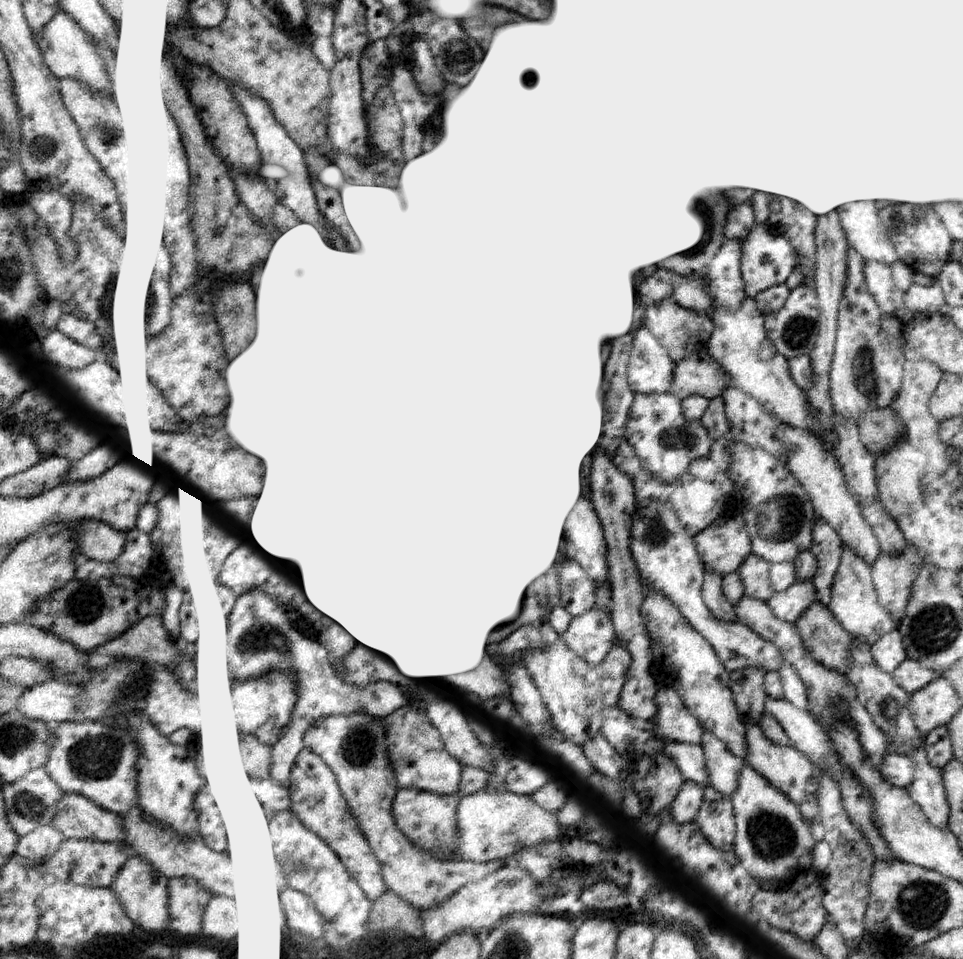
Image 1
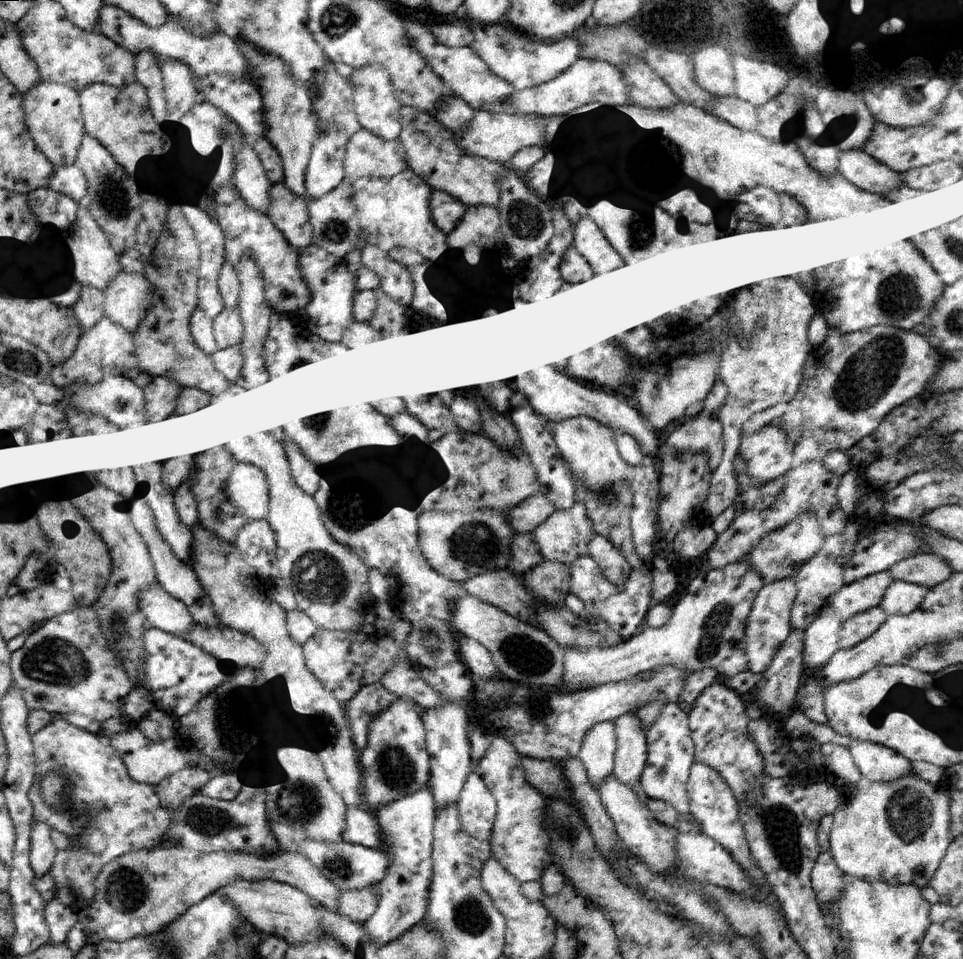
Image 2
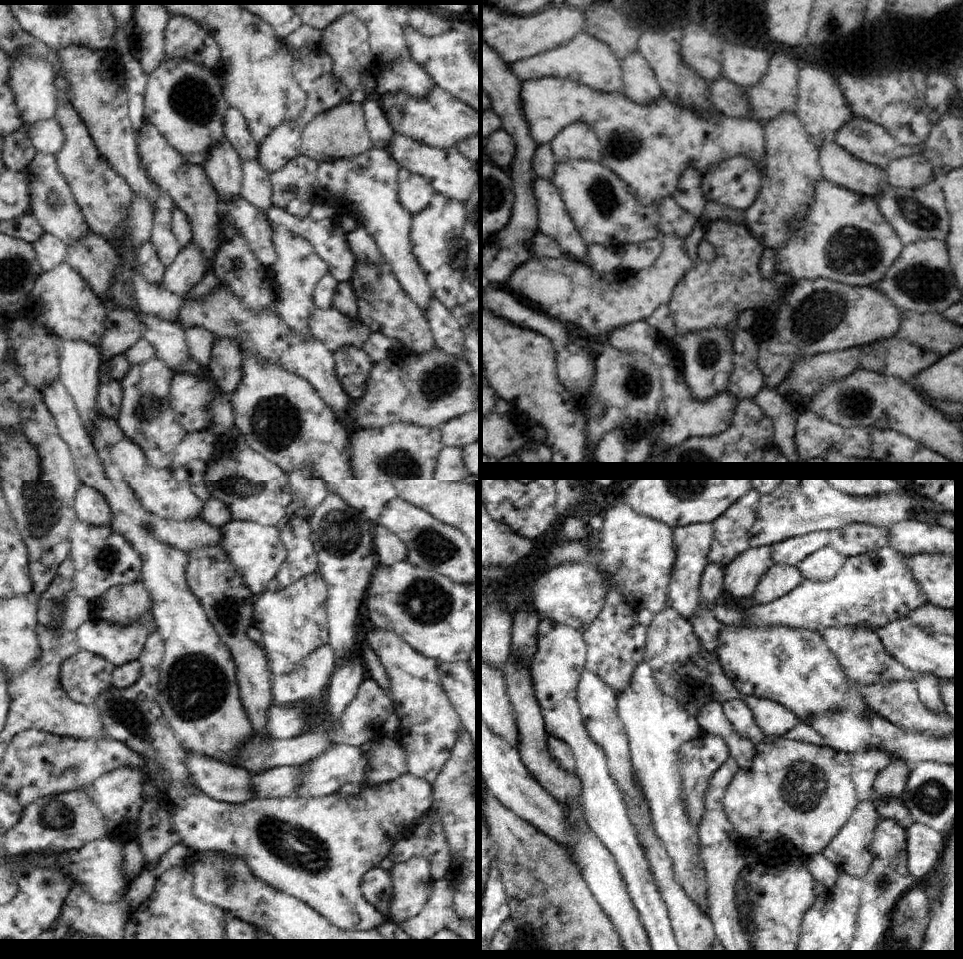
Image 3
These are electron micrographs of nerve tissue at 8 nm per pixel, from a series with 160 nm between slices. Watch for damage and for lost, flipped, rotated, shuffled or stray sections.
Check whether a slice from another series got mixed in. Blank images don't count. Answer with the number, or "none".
none

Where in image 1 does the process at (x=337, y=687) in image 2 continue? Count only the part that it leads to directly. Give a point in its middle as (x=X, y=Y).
(x=648, y=369)

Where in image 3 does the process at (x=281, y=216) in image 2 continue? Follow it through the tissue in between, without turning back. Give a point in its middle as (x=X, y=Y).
(x=257, y=189)

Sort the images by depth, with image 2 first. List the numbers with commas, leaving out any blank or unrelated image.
2, 3, 1

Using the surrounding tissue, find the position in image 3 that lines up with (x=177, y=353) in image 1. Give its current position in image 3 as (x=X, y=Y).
(x=695, y=677)

